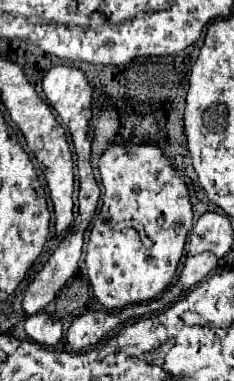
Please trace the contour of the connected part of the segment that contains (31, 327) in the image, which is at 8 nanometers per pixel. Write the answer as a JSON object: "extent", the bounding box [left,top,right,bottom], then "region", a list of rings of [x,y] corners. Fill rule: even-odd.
{"extent":[25,312,63,348],"region":[[[37,312],[33,316],[27,316],[27,320],[25,320],[25,332],[27,332],[27,336],[33,342],[37,342],[41,346],[51,346],[51,348],[55,344],[59,344],[61,336],[63,336],[61,322],[53,320],[45,312]]]}

